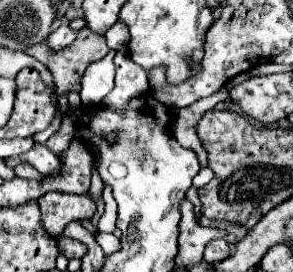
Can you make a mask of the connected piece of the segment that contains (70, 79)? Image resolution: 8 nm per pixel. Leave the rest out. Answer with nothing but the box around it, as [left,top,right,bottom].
[25,27,109,93]

